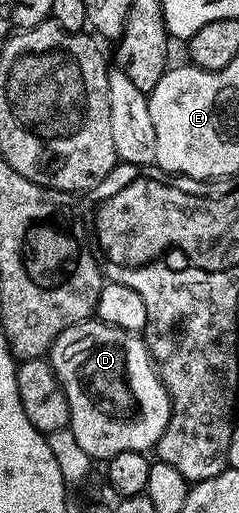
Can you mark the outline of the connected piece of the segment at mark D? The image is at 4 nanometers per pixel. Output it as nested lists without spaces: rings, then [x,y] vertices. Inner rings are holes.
[[[90,319],[63,330],[49,348],[47,359],[67,395],[69,427],[76,442],[93,459],[108,459],[123,451],[145,453],[156,446],[173,414],[173,402],[161,382],[158,366],[144,336]]]

